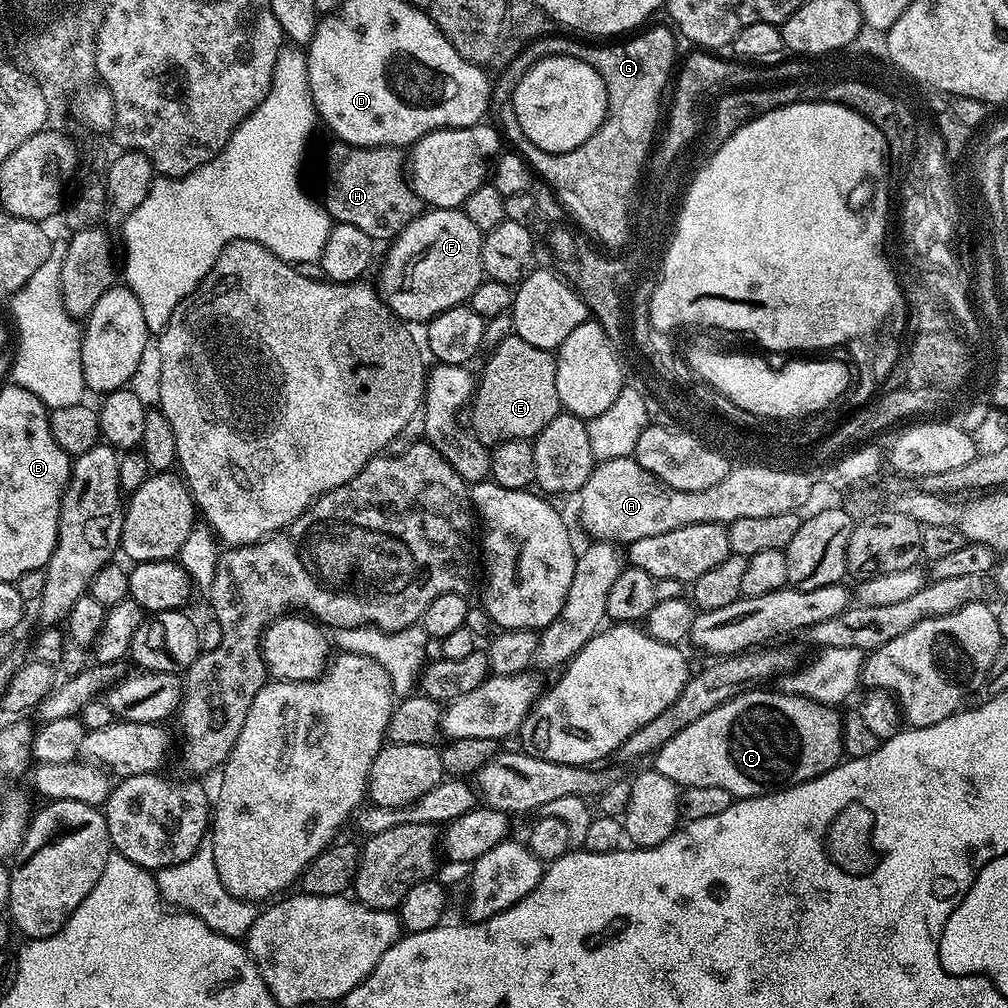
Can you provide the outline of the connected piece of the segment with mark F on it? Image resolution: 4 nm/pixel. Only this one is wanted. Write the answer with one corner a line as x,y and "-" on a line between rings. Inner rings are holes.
434,208
421,211
420,217
391,241
379,291
392,315
401,321
427,322
433,316
471,301
474,290
485,279
482,266
482,233
460,208

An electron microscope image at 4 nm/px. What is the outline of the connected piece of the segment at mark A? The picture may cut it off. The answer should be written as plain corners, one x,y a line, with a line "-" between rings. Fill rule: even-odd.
623,456
613,460
601,460
593,468
590,478
580,487
580,524
592,535
596,542
631,542
638,538
650,538
654,534
666,534
666,530
678,530
682,526
690,526
698,522
729,525
738,518
766,518
770,514
786,512
790,500
788,494
778,484
781,474
769,472
756,465
746,465
728,471
726,478
718,482
718,486
710,486
710,490
674,490
666,486
654,474
650,474
632,456

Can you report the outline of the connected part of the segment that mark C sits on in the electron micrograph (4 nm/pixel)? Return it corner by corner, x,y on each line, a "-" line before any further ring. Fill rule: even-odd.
745,690
730,702
710,710
710,714
702,714
702,718
698,718
698,722
690,722
690,726
686,726
686,730
678,730
678,734
674,734
674,738
670,738
670,742
666,742
666,746
662,746
654,754
654,761
656,760
656,764
654,764
655,771
666,774
668,778
684,788
722,786
722,790
726,790
734,798
747,798
749,796
766,796
769,795
770,790
791,788
793,784
805,784
808,780
826,774
831,768
841,763
844,756
844,743
842,742
844,725
841,713
836,713
839,711
835,707
819,704
816,700
811,700
805,696
794,696
790,692
781,692
779,690
773,690
773,692
760,691
764,690

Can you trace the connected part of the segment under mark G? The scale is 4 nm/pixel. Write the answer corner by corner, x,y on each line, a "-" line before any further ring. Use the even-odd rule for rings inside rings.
645,27
643,31
636,34
641,34
641,36
633,35
628,38
633,38
633,40
628,40
625,44
608,42
605,43
608,44
605,48
595,48
592,44
579,44
578,41
571,40
571,38
576,39
571,35
568,35
568,37
553,34
544,37
542,40
533,40
532,43
523,45
519,49
518,59
510,61
504,68
502,80
507,85
506,87
512,88
523,78
526,70
530,70
545,56
549,54
553,56
573,56
576,60
584,60
591,68
598,70
598,74
606,86
608,112
605,114
600,128
594,130
594,134
590,134
590,138
586,138
586,142
582,142
582,146
578,146
569,152
544,152
538,146
534,146
534,142
530,142
530,138
526,138
526,134
522,134
522,126
518,126
518,118
514,114
511,99
504,98
504,101
500,104
500,124
498,123
498,128
503,139
507,143
509,140
512,143
509,145
527,160
533,173
539,179
541,176
542,179
540,180
551,189
555,199
561,205
566,203
566,190
576,194
576,202
586,200
584,196
590,196
590,202
598,202
598,190
622,190
622,194
626,194
626,192
629,192
628,188
632,188
632,176
636,176
636,168
640,168
640,156
644,156
644,148
648,148
648,136
652,136
652,124
659,124
662,120
660,99
664,96
664,87
667,84
669,87
670,77
673,75
672,63
676,60
676,40
678,41
677,33
671,27
668,27
669,29
647,28

